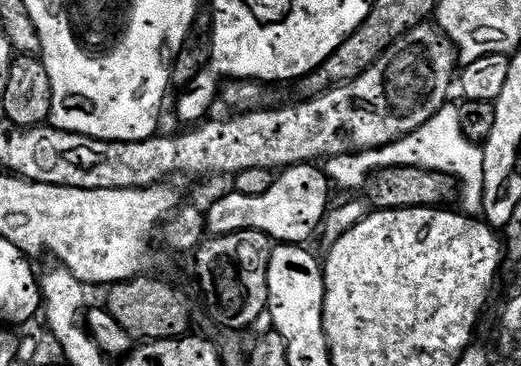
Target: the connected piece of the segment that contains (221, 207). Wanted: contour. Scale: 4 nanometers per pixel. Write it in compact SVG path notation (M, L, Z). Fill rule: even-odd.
M299 163L283 168L273 178L266 193L258 197L246 197L233 190L229 195L207 204L208 235L229 235L239 231L257 231L266 233L280 245L304 245L312 234L321 230L330 210L328 203L330 180L319 166L311 163Z

